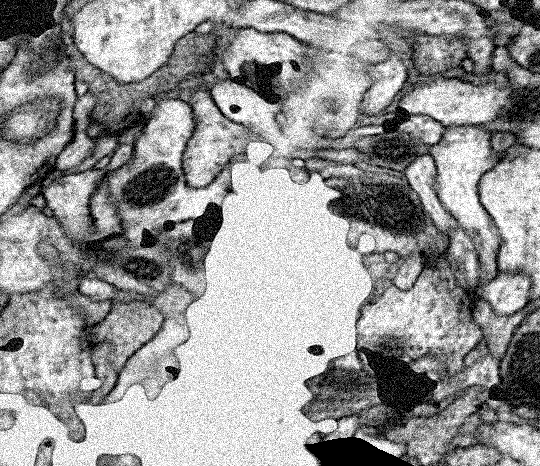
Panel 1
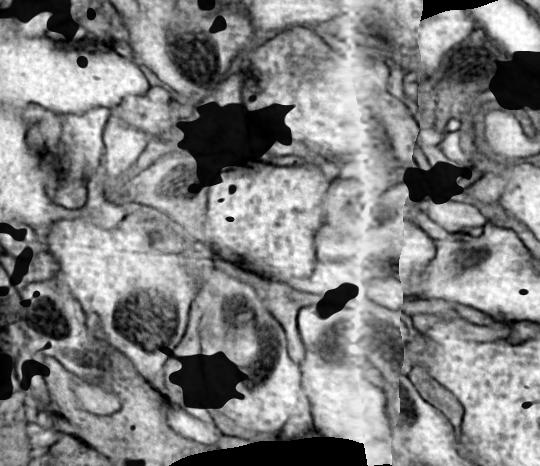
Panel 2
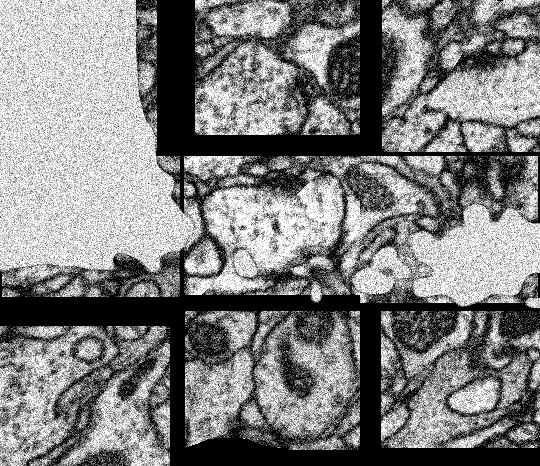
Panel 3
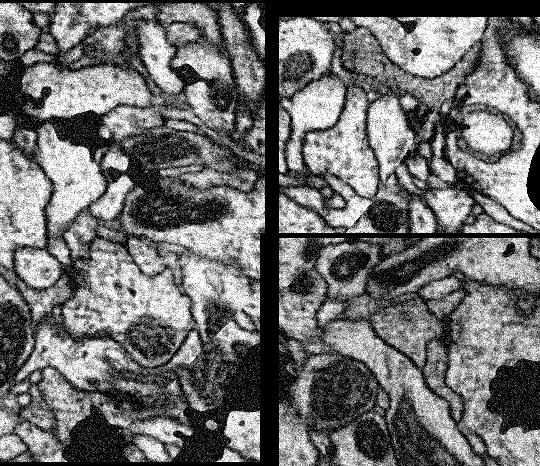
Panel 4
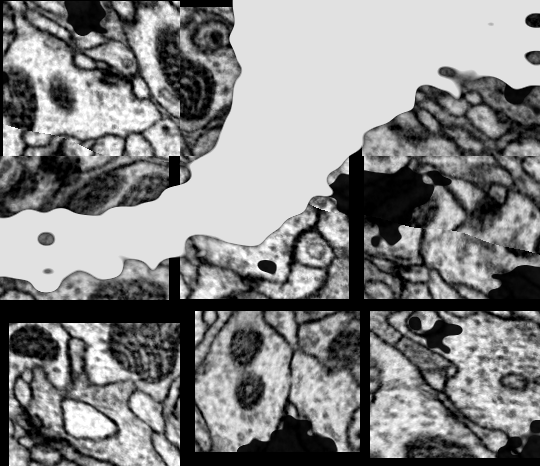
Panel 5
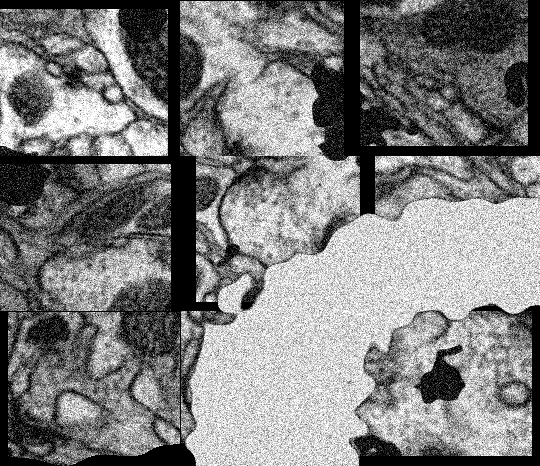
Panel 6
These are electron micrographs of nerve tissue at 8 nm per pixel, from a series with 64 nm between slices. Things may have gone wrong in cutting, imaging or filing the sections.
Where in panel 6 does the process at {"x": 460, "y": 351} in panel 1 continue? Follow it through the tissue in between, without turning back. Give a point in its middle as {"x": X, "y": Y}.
{"x": 129, "y": 304}

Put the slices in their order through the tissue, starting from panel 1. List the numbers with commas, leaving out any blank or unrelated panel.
1, 4, 2, 3, 5, 6

